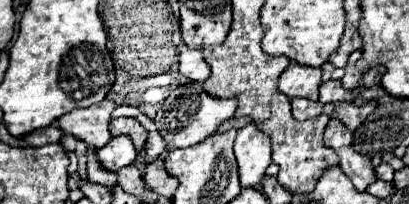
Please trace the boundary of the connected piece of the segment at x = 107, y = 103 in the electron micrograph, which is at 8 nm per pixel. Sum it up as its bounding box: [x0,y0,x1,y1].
[57,98,117,150]

